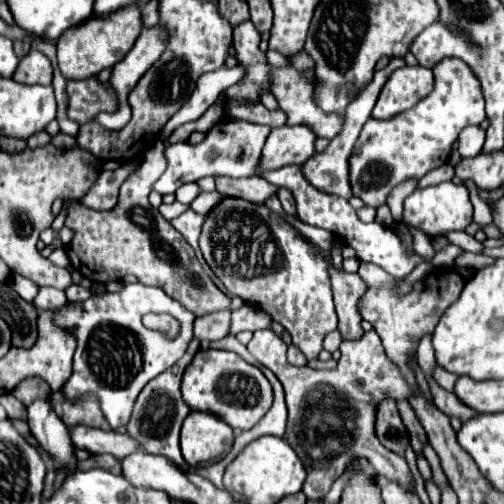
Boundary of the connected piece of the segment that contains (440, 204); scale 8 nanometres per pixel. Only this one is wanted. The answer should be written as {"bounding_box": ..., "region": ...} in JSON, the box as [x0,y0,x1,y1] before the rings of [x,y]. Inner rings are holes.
{"bounding_box":[404,181,472,237],"region":[[[452,181],[438,183],[434,187],[416,189],[404,199],[404,221],[412,227],[422,229],[430,237],[442,235],[444,231],[462,231],[472,223],[472,203],[466,191],[466,185],[456,185]]]}

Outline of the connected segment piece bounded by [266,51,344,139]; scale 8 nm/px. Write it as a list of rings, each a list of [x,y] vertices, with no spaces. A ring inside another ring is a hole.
[[[268,51],[266,57],[268,57],[268,65],[270,65],[270,69],[272,69],[272,75],[270,75],[271,92],[274,97],[278,99],[280,109],[286,111],[286,115],[288,115],[288,125],[306,123],[306,125],[310,125],[310,127],[314,129],[314,133],[316,133],[318,137],[334,139],[334,137],[342,131],[344,115],[338,115],[338,113],[328,115],[328,113],[322,113],[322,111],[316,107],[316,103],[314,103],[314,99],[312,99],[312,95],[314,95],[314,89],[312,89],[314,71],[308,71],[308,69],[306,69],[306,71],[302,73],[302,71],[294,69],[294,67],[290,65],[288,57],[284,57],[284,55],[276,53],[276,51]]]

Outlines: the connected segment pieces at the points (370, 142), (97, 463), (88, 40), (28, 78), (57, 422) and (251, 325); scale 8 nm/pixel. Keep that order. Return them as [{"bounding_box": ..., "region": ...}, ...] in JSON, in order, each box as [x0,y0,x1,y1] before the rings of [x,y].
[{"bounding_box":[350,59,484,207],"region":[[[442,59],[432,67],[434,89],[418,105],[392,119],[370,117],[356,141],[350,157],[350,185],[356,197],[370,207],[380,207],[394,185],[408,177],[424,177],[430,169],[444,165],[450,145],[468,125],[480,125],[484,115],[484,95],[480,79],[460,59]]]},{"bounding_box":[78,455,122,475],"region":[[[90,455],[88,459],[84,461],[78,461],[78,469],[92,469],[92,467],[100,467],[100,469],[106,469],[114,475],[120,475],[122,473],[122,467],[120,467],[120,461],[114,457],[114,455]]]},{"bounding_box":[56,5,142,79],"region":[[[130,5],[126,9],[114,11],[110,17],[90,17],[86,23],[78,27],[70,27],[66,31],[56,47],[58,47],[58,69],[66,79],[88,79],[92,75],[98,75],[102,69],[114,67],[118,61],[126,57],[130,47],[134,45],[136,37],[142,31],[142,21],[140,21],[140,7]]]},{"bounding_box":[14,51,52,85],"region":[[[30,51],[18,65],[14,81],[24,85],[50,85],[52,83],[52,63],[40,51]]]},{"bounding_box":[28,399,76,473],"region":[[[36,399],[28,405],[28,425],[32,435],[38,439],[42,449],[54,457],[54,467],[68,467],[70,473],[76,471],[74,445],[70,441],[68,427],[54,413],[50,399]]]},{"bounding_box":[230,305,272,335],"region":[[[244,305],[236,311],[232,311],[232,321],[230,321],[230,335],[238,335],[240,331],[258,331],[270,327],[272,317],[266,315],[264,311]]]}]

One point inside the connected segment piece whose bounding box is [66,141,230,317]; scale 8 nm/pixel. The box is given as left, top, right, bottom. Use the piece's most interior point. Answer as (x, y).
(133, 238)

